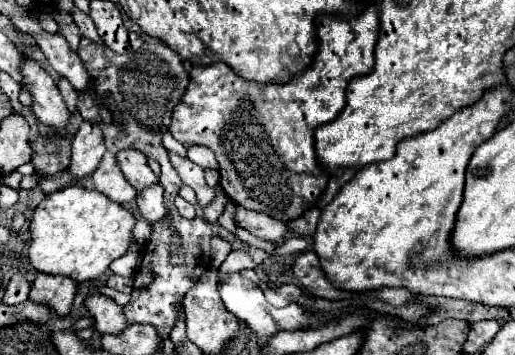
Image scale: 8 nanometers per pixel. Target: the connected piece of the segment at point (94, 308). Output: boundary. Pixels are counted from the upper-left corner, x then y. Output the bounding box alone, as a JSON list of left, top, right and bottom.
[86,292,128,336]

